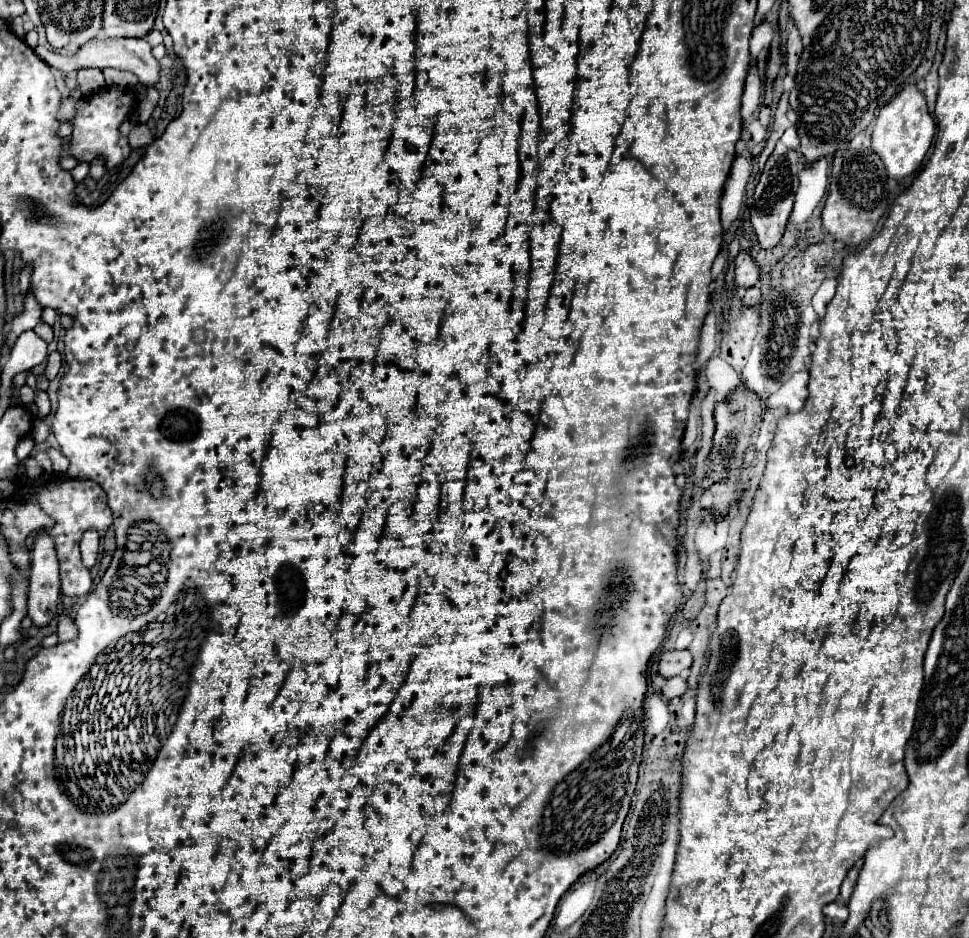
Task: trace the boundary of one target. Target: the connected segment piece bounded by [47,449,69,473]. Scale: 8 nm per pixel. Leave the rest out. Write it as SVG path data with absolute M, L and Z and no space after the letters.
M49 449L47 453L51 455L51 461L53 461L53 469L55 469L55 473L65 473L67 467L69 467L69 461L67 461L57 449Z

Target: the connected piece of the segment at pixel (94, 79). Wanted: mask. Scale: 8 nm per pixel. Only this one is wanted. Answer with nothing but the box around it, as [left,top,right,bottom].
[77,69,105,95]

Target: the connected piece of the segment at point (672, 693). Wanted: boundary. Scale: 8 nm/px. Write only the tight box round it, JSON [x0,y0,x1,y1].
[661,677,687,699]

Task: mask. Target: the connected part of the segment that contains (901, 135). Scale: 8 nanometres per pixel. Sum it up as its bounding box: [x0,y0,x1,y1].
[871,85,935,179]

